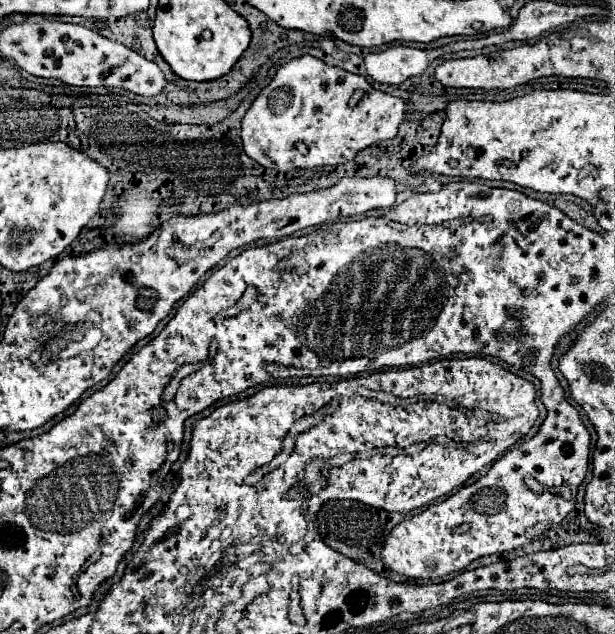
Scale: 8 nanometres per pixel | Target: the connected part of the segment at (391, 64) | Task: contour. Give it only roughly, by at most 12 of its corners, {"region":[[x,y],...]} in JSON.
{"region":[[391,46],[365,56],[379,84],[423,74],[445,48]]}

